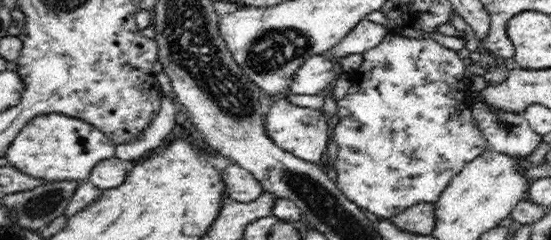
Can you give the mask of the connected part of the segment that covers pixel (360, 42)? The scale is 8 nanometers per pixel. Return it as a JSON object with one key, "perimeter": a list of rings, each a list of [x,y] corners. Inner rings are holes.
{"perimeter":[[[363,19],[334,48],[330,49],[330,57],[337,63],[348,54],[365,53],[367,50],[374,48],[374,46],[378,46],[378,43],[382,42],[387,35],[388,33],[384,26]]]}

